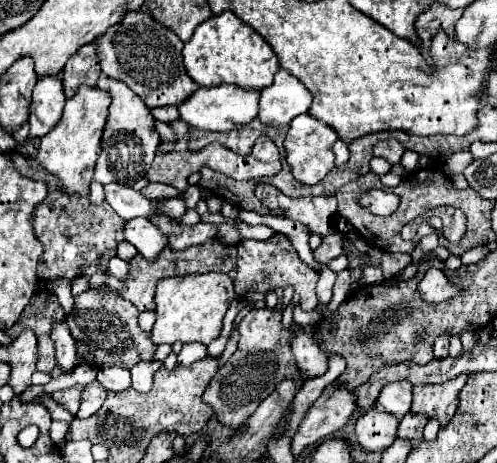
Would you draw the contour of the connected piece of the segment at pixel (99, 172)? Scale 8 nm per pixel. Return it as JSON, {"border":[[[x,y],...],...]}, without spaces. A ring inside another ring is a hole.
{"border":[[[100,77],[98,87],[112,95],[112,105],[110,105],[108,123],[102,135],[102,151],[100,151],[94,179],[102,185],[120,183],[120,185],[132,187],[138,179],[142,179],[148,173],[160,143],[160,135],[156,133],[156,127],[154,127],[154,117],[150,109],[146,107],[146,103],[138,95],[130,93],[130,89],[122,85],[122,81],[110,81],[108,77]]]}

